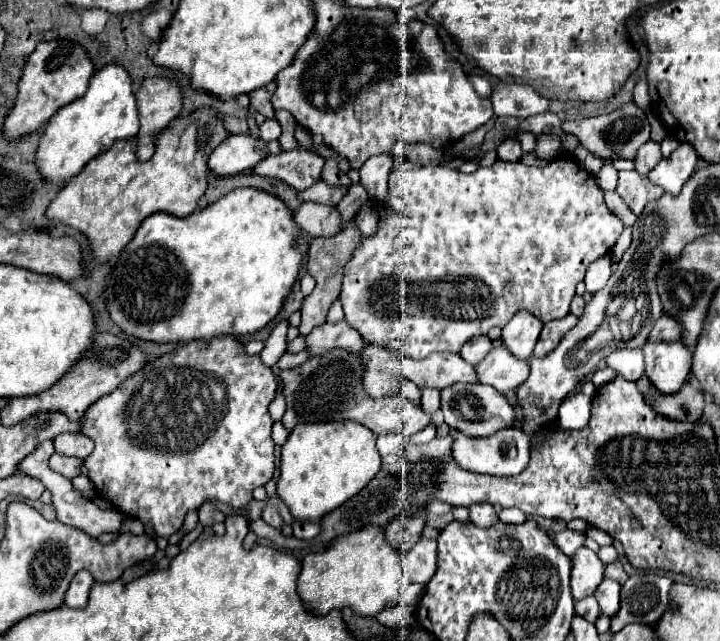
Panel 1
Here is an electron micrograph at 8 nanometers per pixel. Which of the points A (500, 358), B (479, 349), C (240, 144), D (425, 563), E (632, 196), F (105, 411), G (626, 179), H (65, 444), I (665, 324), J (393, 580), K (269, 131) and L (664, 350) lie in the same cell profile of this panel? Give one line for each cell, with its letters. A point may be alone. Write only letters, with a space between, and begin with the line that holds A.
A
B
C
D
E G
F
H
I
J
K
L

